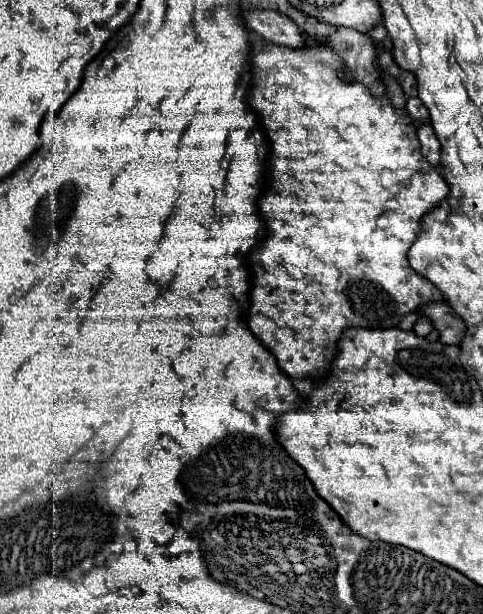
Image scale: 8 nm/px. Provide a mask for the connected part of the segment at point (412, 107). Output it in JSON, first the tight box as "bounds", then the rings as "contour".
{"bounds":[406,98,430,122],"contour":[[[410,98],[408,104],[406,104],[406,110],[412,118],[416,118],[418,122],[428,122],[430,116],[428,116],[428,108],[424,106],[424,102],[420,98]]]}

